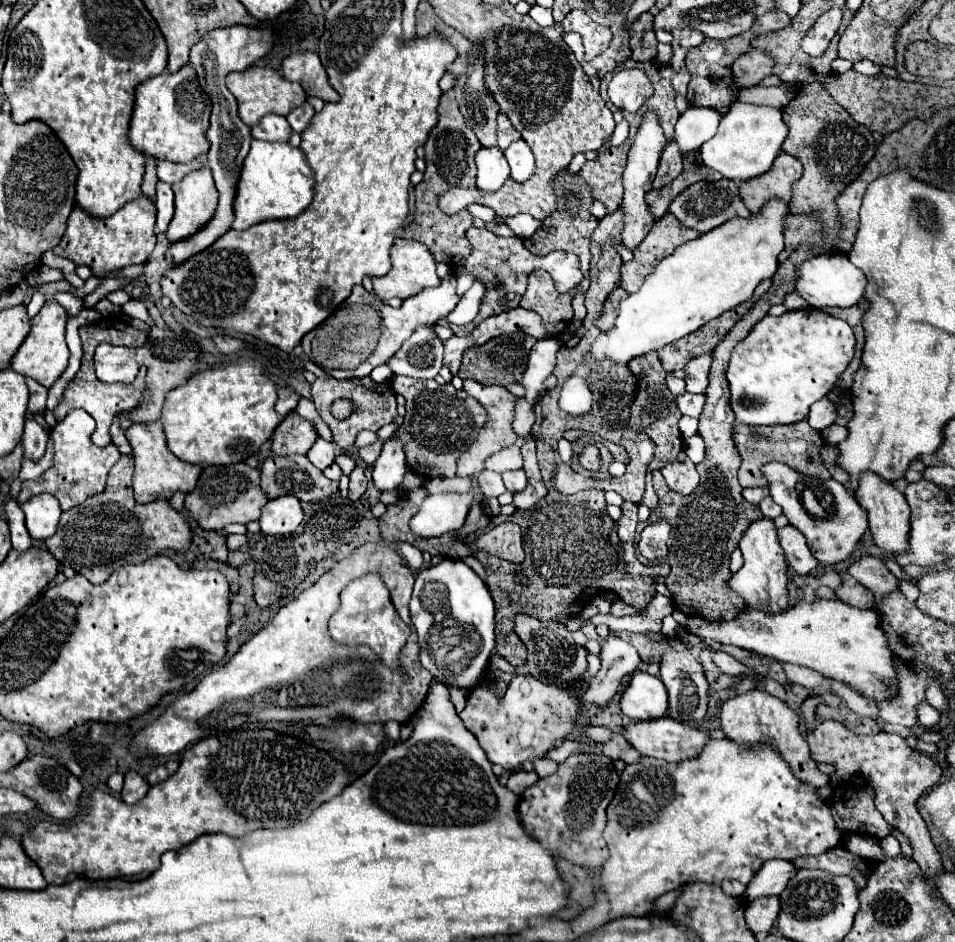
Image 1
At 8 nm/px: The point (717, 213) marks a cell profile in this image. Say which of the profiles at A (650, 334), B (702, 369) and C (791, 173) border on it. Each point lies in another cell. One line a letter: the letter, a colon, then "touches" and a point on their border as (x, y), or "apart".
A: touches (725, 222)
B: apart
C: touches (742, 199)

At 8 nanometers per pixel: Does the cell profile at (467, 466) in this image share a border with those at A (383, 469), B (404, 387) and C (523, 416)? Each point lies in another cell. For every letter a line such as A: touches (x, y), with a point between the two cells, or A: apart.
A: apart
B: touches (478, 431)
C: touches (514, 418)

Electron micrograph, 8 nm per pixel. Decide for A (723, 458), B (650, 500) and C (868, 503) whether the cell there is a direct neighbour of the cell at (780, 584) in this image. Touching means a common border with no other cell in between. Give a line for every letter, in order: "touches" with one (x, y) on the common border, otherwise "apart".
A: touches (736, 592)
B: apart
C: apart

